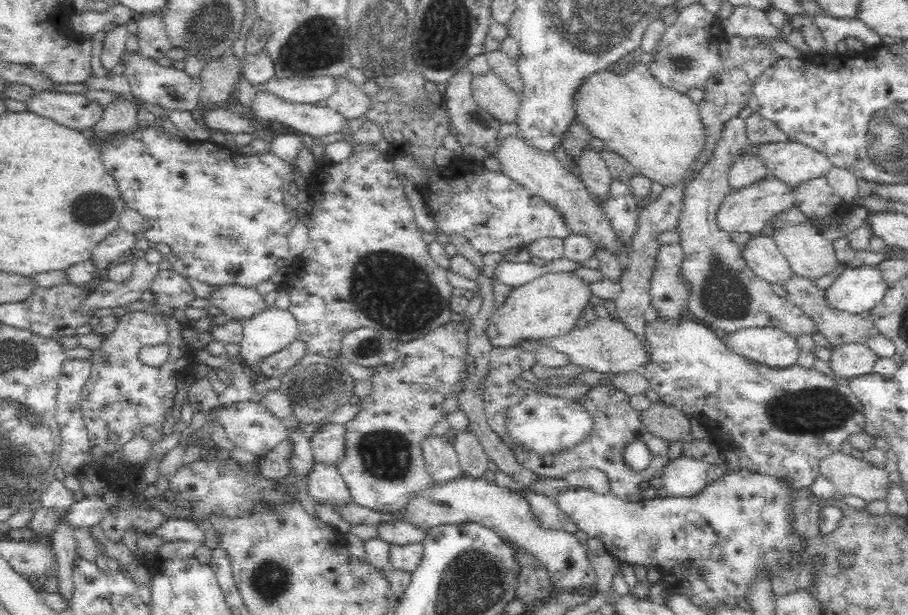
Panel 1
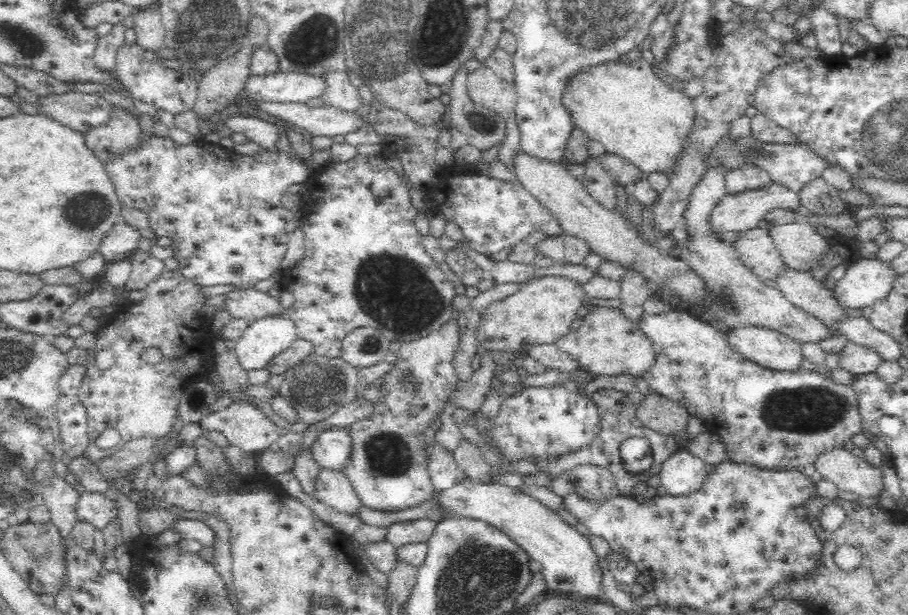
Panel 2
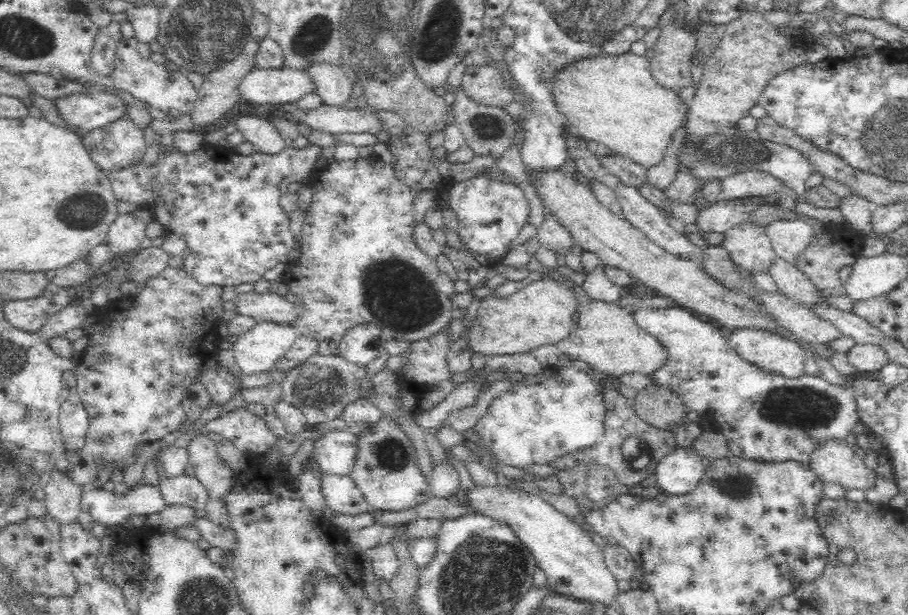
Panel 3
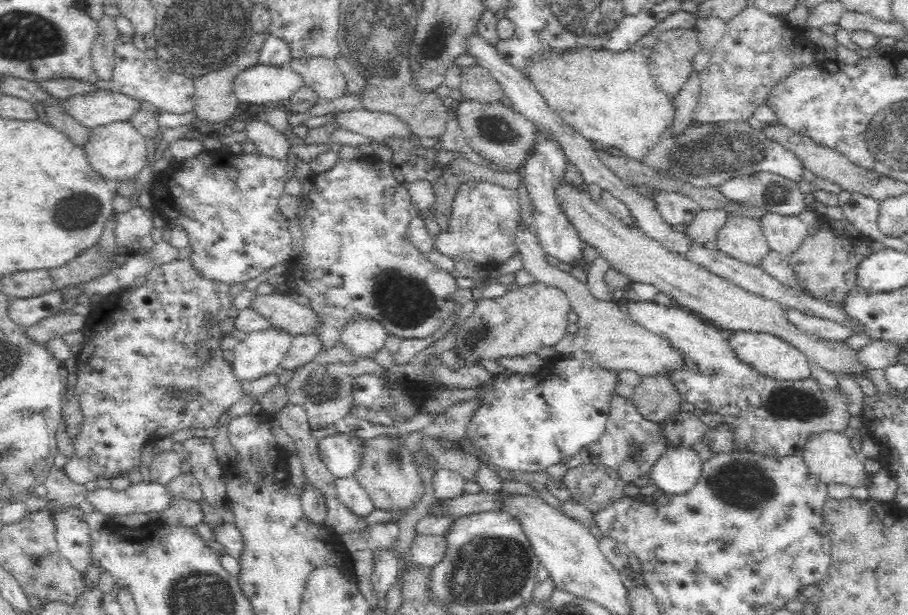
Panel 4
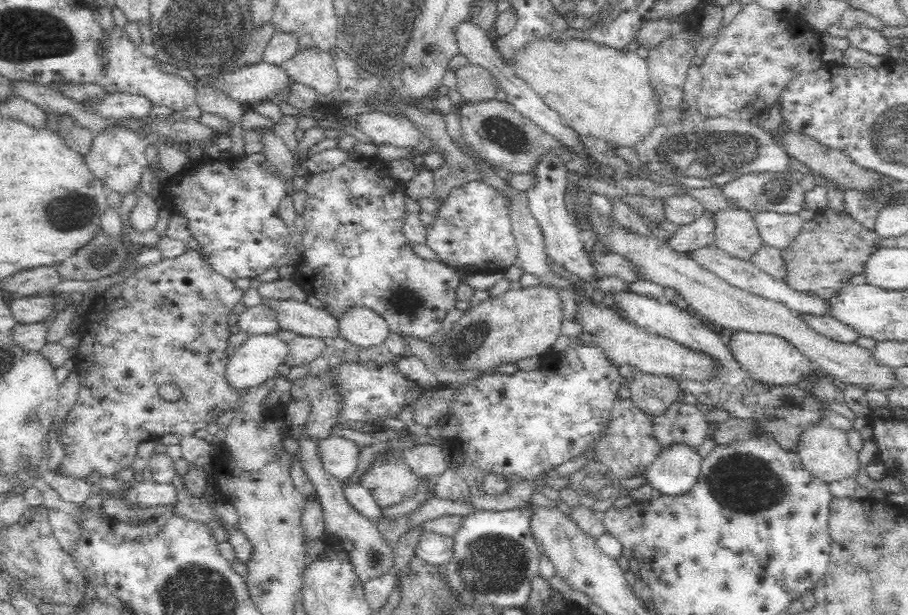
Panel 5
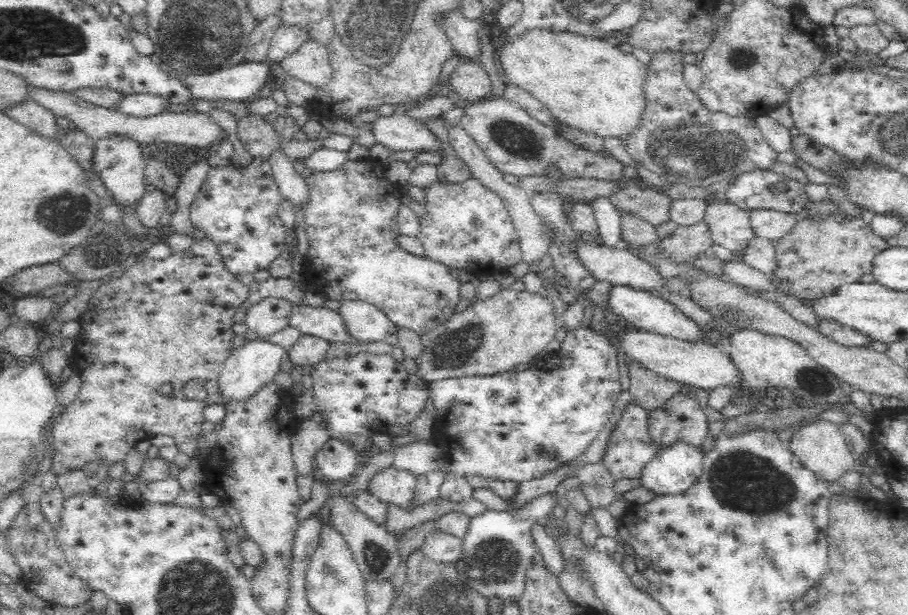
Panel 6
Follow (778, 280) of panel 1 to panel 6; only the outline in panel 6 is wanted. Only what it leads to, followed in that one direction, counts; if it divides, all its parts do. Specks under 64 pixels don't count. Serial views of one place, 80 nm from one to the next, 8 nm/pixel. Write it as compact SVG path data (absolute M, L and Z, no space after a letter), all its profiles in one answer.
M725 198L707 202L703 221L710 229L713 242L739 257L747 242L755 235L749 223L748 211Z

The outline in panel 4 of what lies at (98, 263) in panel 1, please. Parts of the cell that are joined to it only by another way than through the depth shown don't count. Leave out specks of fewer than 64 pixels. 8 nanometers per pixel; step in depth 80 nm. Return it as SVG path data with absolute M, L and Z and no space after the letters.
M134 206L127 212L116 214L114 234L119 248L127 252L127 247L150 235L154 228L152 218L152 212L144 206Z

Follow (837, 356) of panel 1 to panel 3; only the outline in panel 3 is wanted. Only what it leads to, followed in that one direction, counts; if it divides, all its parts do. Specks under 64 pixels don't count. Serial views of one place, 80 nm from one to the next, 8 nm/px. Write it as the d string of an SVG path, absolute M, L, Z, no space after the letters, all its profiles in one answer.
M856 343L848 351L848 362L858 374L879 372L891 362L886 347L874 343Z

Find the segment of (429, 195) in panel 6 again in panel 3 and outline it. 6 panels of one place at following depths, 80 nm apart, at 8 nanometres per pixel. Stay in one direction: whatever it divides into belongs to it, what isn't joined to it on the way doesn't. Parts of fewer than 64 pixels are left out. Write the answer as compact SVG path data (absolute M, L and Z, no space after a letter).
M486 178L456 181L451 189L451 205L457 216L457 233L462 246L458 251L476 254L484 260L498 262L511 249L510 244L530 218L527 198L516 184L502 184Z

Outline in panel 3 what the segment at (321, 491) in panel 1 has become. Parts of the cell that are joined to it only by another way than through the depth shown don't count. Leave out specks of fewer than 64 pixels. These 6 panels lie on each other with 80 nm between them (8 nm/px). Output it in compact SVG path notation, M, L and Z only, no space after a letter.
M326 474L320 485L332 511L354 516L371 512L370 504L350 475Z

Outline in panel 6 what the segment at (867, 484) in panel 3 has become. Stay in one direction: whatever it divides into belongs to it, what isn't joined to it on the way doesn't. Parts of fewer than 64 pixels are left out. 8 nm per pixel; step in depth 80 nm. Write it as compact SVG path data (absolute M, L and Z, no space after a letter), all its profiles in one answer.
M809 419L802 423L792 432L786 447L808 470L826 481L837 481L845 470L850 470L856 464L857 455L846 445L841 428L824 420Z

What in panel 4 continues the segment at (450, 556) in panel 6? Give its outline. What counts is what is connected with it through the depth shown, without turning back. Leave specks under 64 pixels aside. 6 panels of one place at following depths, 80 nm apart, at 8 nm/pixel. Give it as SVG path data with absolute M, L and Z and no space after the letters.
M417 534L410 546L413 562L422 566L436 566L446 556L448 541L446 537L431 534Z

